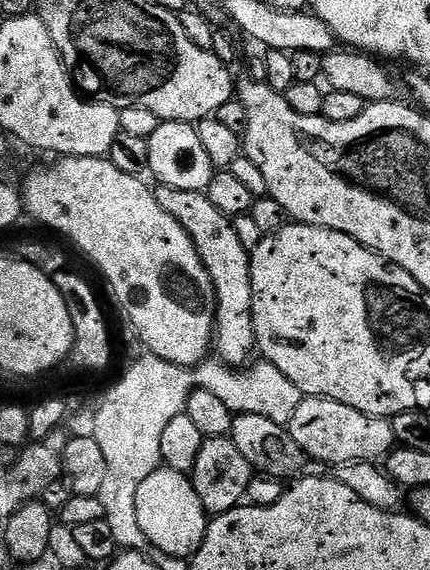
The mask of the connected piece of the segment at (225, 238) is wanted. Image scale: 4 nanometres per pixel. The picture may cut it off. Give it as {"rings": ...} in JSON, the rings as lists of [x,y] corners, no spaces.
{"rings":[[[157,185],[155,192],[159,199],[159,207],[167,211],[185,228],[187,235],[195,243],[199,251],[199,259],[207,267],[217,292],[215,306],[215,353],[218,353],[232,367],[245,367],[257,349],[257,336],[253,330],[253,288],[251,287],[251,267],[249,266],[250,250],[239,243],[239,235],[235,235],[232,220],[211,203],[205,193],[195,191],[179,191],[175,187]]]}

